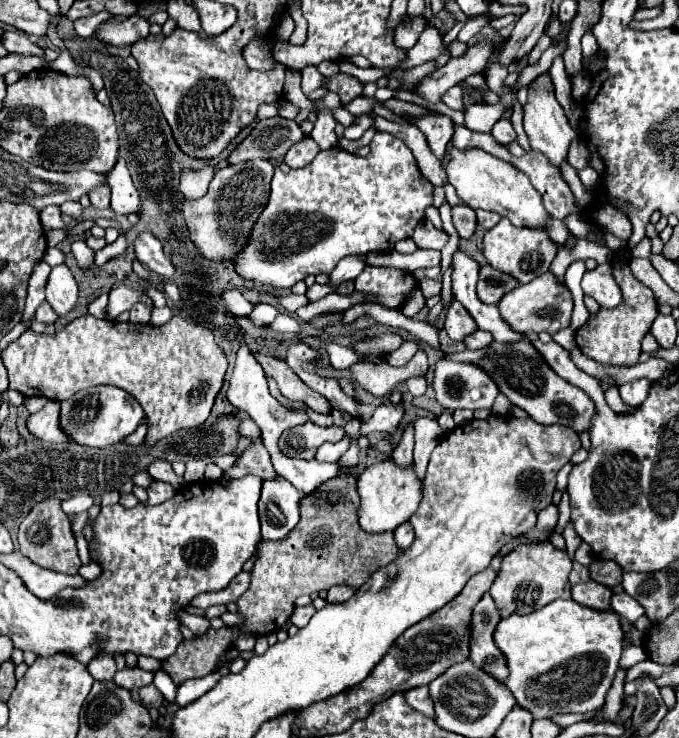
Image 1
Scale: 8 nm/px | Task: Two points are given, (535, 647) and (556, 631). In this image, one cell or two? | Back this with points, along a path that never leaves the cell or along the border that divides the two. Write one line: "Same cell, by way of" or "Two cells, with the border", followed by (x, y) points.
Same cell, by way of (552, 646)

